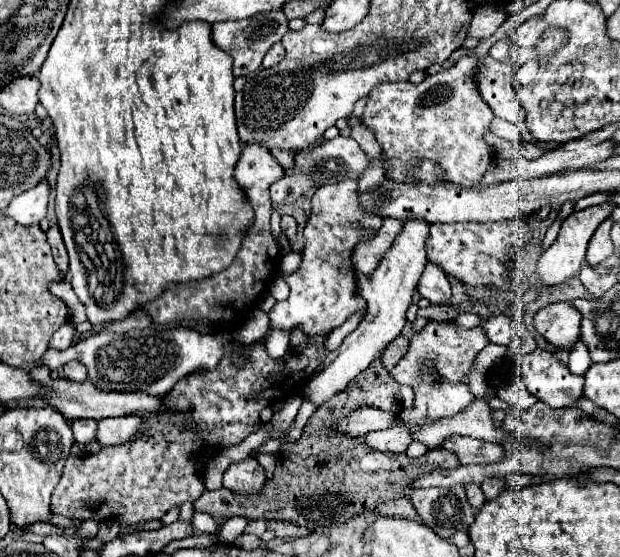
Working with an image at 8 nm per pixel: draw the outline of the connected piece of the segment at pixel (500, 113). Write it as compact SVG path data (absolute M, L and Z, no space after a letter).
M485 57L481 73L477 75L477 85L485 103L493 109L497 117L523 125L525 109L517 101L517 91L513 87L515 73L515 67L511 67L509 63Z

